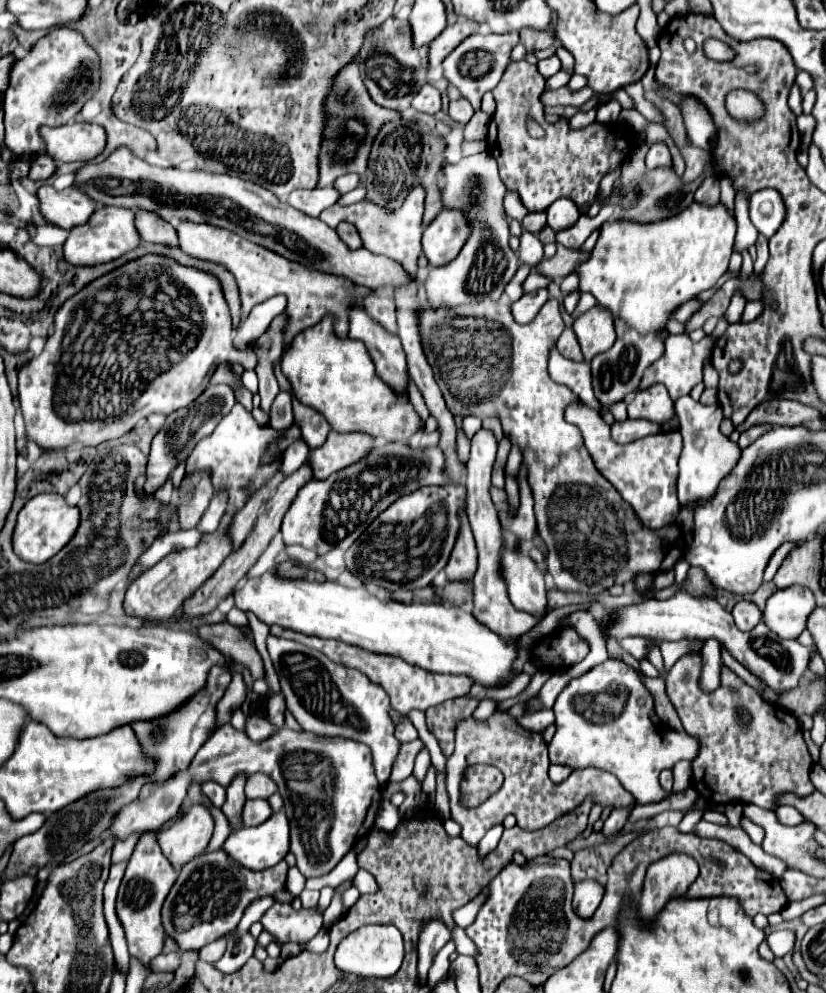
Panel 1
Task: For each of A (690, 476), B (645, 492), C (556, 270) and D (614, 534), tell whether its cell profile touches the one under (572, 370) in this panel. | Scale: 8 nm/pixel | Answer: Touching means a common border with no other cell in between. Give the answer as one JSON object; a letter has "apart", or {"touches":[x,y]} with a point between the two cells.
{"A":"apart","B":{"touches":[590,405]},"C":"apart","D":{"touches":[559,381]}}

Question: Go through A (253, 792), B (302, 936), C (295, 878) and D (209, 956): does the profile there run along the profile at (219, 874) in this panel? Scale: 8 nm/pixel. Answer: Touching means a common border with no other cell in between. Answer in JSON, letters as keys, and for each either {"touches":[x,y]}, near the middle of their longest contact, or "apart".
{"A":"apart","B":{"touches":[283,901]},"C":{"touches":[284,884]},"D":{"touches":[211,942]}}

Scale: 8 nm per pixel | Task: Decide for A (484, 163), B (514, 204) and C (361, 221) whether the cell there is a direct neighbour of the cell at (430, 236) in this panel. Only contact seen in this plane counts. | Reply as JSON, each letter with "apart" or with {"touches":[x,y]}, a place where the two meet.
{"A":{"touches":[467,232]},"B":"apart","C":{"touches":[420,241]}}

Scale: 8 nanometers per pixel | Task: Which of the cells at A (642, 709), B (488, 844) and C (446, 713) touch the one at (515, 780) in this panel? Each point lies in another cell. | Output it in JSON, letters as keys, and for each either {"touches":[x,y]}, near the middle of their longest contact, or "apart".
{"A":{"touches":[611,774]},"B":{"touches":[486,832]},"C":{"touches":[455,730]}}

